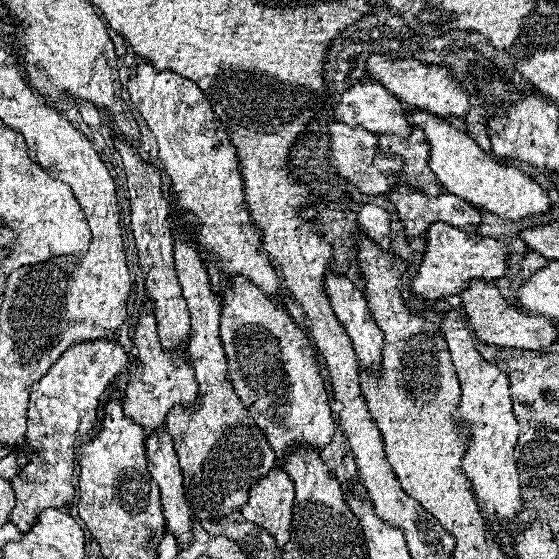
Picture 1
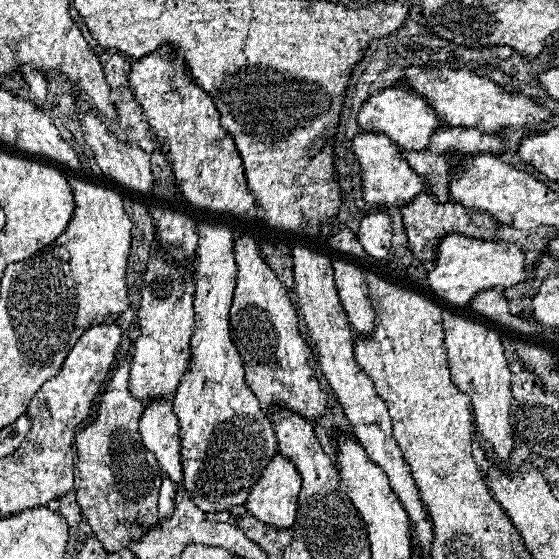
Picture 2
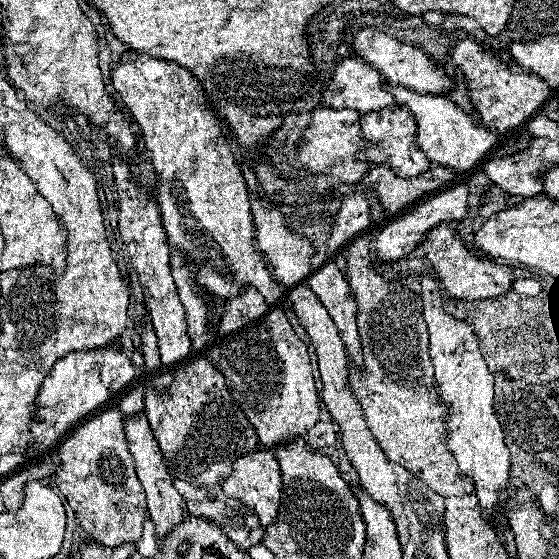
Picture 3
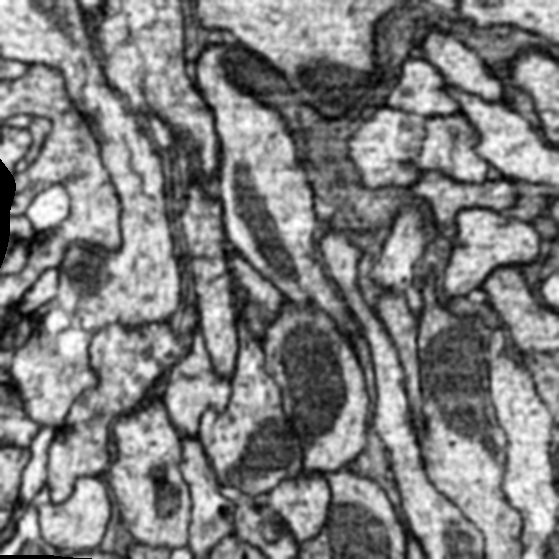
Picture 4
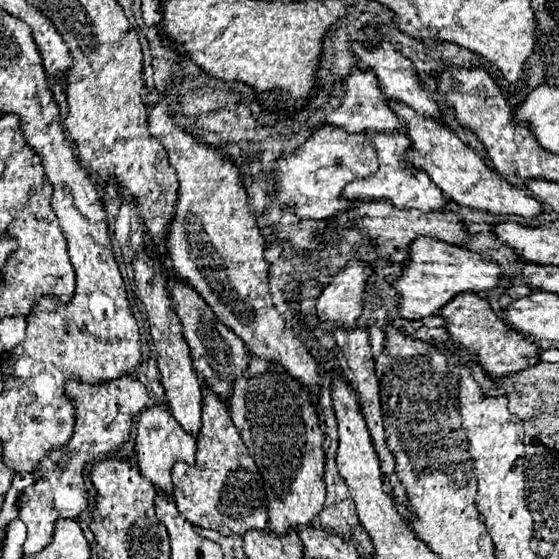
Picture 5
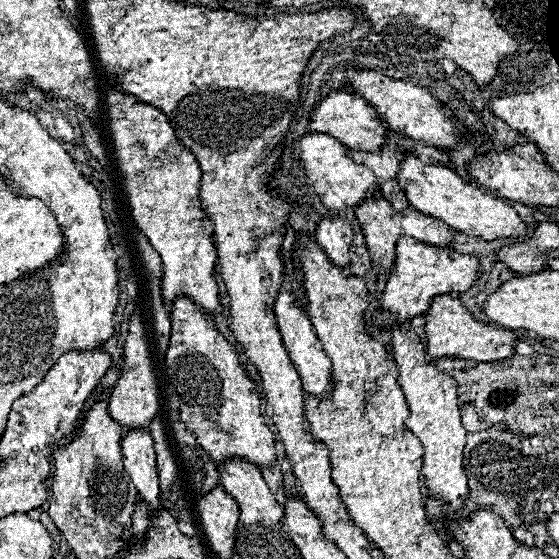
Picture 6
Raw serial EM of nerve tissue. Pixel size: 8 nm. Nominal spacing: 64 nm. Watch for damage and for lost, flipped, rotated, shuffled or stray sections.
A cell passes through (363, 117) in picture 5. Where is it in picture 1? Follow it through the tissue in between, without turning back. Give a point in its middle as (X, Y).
(366, 105)

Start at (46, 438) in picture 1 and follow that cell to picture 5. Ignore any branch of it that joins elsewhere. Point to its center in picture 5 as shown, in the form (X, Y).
(104, 413)

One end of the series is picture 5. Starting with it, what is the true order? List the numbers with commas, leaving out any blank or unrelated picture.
5, 4, 3, 1, 6, 2

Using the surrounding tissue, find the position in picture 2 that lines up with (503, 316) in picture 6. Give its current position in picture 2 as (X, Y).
(540, 317)

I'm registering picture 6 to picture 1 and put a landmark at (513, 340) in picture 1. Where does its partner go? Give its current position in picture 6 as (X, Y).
(463, 354)

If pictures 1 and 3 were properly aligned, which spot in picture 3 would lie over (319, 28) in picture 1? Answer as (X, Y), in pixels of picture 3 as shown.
(316, 3)

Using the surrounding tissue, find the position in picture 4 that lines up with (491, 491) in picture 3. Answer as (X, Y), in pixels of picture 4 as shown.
(531, 528)

